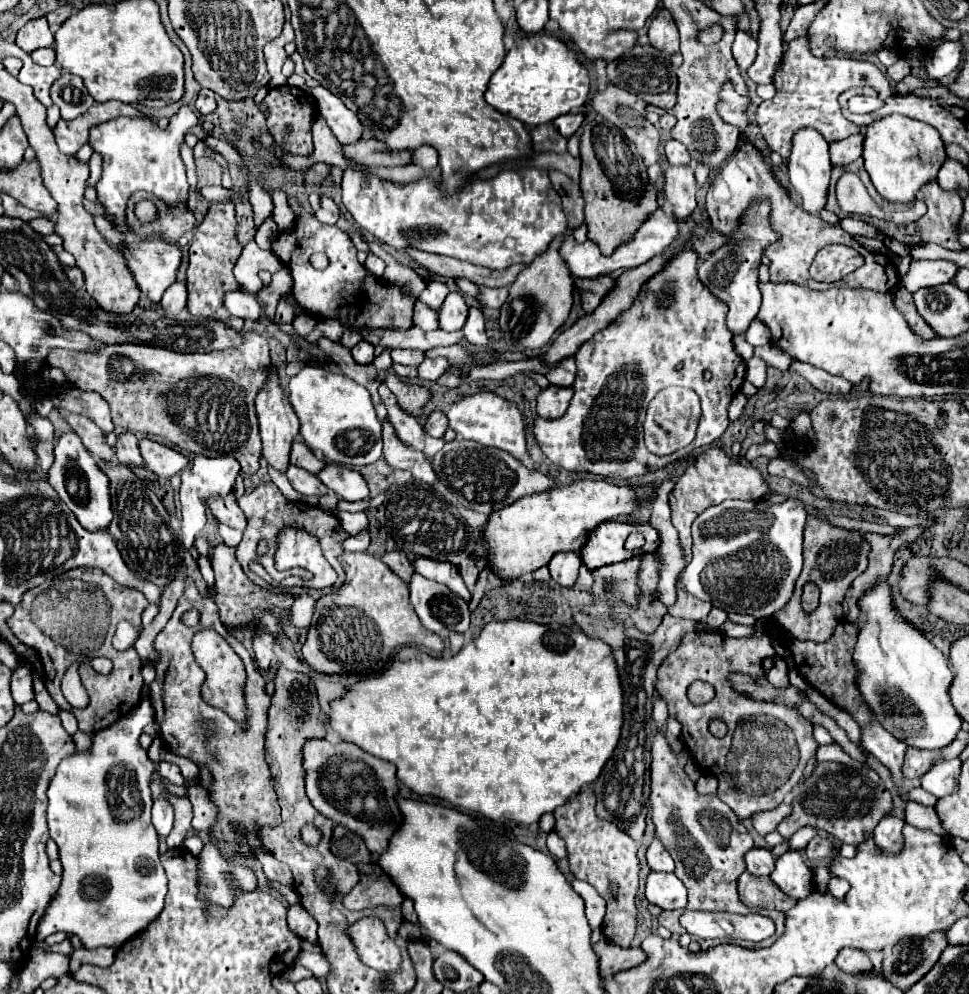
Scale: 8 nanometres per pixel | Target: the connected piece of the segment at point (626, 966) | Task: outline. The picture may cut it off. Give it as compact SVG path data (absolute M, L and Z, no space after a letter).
M600 940L598 944L594 944L594 952L600 958L602 978L614 976L616 972L622 972L622 970L630 970L634 966L640 966L648 958L642 948L620 948L618 944L610 940Z

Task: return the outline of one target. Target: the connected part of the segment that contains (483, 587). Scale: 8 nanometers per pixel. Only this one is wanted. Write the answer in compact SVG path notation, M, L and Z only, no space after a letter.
M484 568L484 570L480 572L480 578L478 578L476 588L474 588L474 592L472 592L470 612L474 612L474 610L476 610L476 606L480 604L482 596L484 596L486 592L490 592L492 588L496 588L496 584L502 584L502 580L498 580L498 578L494 576L494 572L492 572L492 570L486 570L486 568Z

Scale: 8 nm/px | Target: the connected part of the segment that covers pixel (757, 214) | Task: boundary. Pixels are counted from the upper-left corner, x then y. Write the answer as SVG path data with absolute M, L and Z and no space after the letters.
M758 204L750 214L754 214L754 218L758 218L758 226L754 226L754 230L750 230L750 238L728 240L724 248L714 250L714 254L706 262L702 262L698 268L698 276L708 286L708 290L714 296L718 296L722 302L728 304L730 310L726 316L726 326L734 336L744 334L748 330L750 322L758 314L758 308L760 308L758 266L760 266L760 258L762 258L762 246L768 246L768 242L778 240L778 234L774 234L770 230L770 226L766 226L766 214L768 214L766 204Z

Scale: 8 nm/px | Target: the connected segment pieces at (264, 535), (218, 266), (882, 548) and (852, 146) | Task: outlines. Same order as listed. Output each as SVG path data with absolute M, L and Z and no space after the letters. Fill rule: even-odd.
M262 482L262 484L258 484L250 494L242 496L238 502L240 502L242 512L244 512L246 518L248 518L248 528L246 528L244 538L242 538L242 542L240 542L238 546L244 546L244 556L250 554L250 562L260 562L260 564L266 568L266 572L268 572L276 582L280 582L280 580L286 578L288 574L298 574L298 576L302 576L304 580L310 580L312 574L306 572L306 570L300 570L300 568L288 570L288 572L284 572L284 574L278 572L278 570L274 568L274 560L272 560L272 556L274 556L274 552L276 552L276 534L278 534L284 526L304 528L306 532L314 532L314 534L318 536L318 540L320 540L320 544L322 544L322 552L324 552L325 558L332 565L338 576L334 584L337 589L334 589L333 585L329 588L324 588L324 590L318 590L318 592L316 592L316 590L308 590L308 594L314 596L314 600L318 600L318 598L322 598L324 594L330 594L330 592L334 593L343 586L346 576L338 561L338 556L344 552L342 544L344 544L346 538L350 538L350 534L340 526L340 522L338 522L336 516L326 514L324 510L314 508L314 506L302 506L302 504L288 502L288 500L282 496L282 492L276 488L274 482ZM260 540L266 540L266 544L268 544L268 552L266 552L266 554L258 554L258 544L260 544Z
M218 202L212 204L208 214L204 216L204 222L196 228L188 256L190 264L186 270L186 288L188 288L188 312L194 316L208 316L220 322L226 322L228 326L242 330L244 320L232 316L224 306L224 296L228 292L240 290L240 282L234 276L234 264L240 256L242 248L236 240L236 212L232 202Z
M908 528L906 532L896 534L896 536L880 536L878 533L867 533L864 536L864 540L868 540L868 544L872 546L872 550L868 554L870 566L868 566L868 570L864 574L860 574L852 582L852 586L850 586L850 590L848 590L846 598L844 598L844 610L846 610L844 620L846 622L858 626L858 614L860 614L860 610L856 606L856 600L874 582L878 582L880 578L886 578L890 574L890 570L892 570L892 558L896 554L896 550L902 548L902 546L906 546L906 544L910 544L912 540L916 540L922 532L924 532L924 528Z
M854 134L850 138L838 140L830 144L830 156L832 156L832 164L836 166L846 166L850 162L854 162L856 158L860 158L864 148L864 134Z

